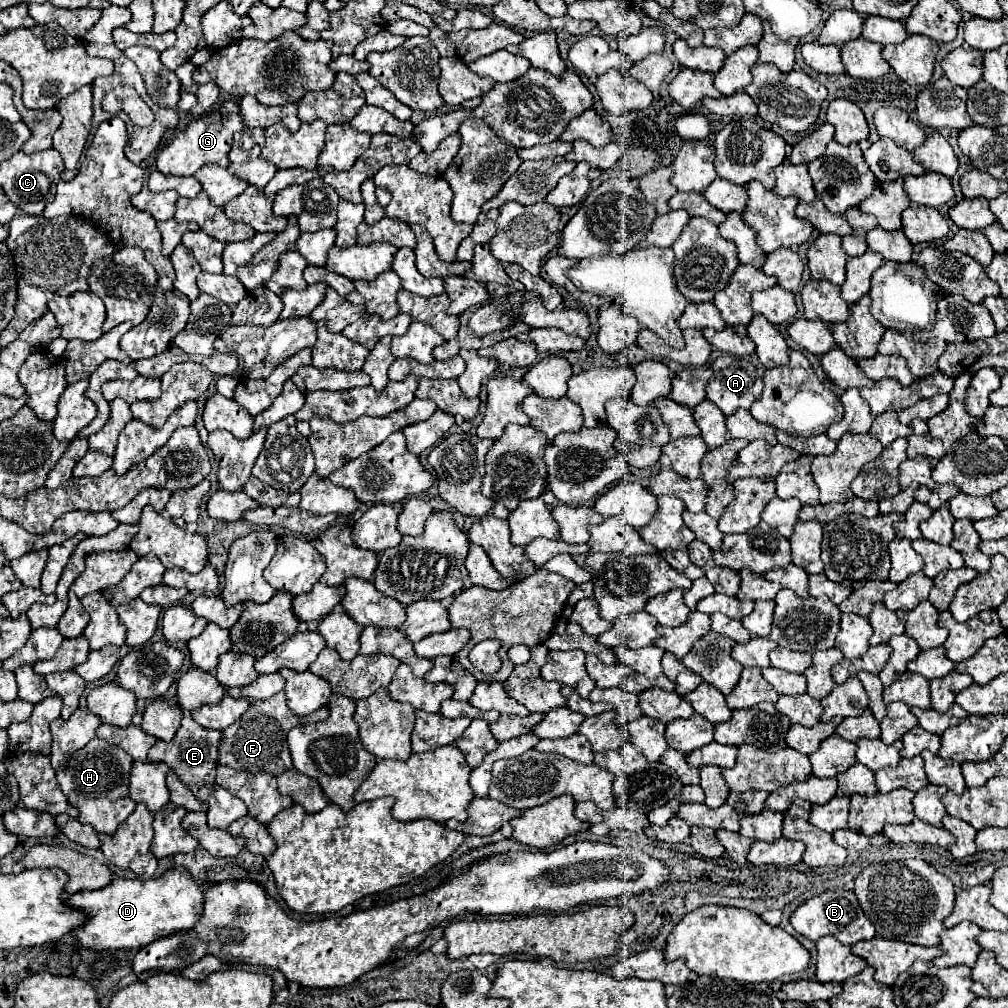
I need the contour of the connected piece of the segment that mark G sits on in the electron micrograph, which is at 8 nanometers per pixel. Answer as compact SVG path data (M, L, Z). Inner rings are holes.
M227 100L205 118L189 122L189 126L173 136L173 140L159 150L157 154L157 170L165 176L193 176L201 166L205 164L219 164L223 168L229 166L229 150L233 142L233 134L237 130L243 130L243 118L239 114L239 102Z

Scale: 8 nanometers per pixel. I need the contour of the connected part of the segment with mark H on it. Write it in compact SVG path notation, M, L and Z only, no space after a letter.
M93 738L85 748L69 758L69 766L57 774L57 782L61 784L69 804L79 810L81 824L89 824L103 834L115 834L117 826L127 820L127 816L135 810L135 802L127 794L131 762L131 756L119 746L99 738Z

